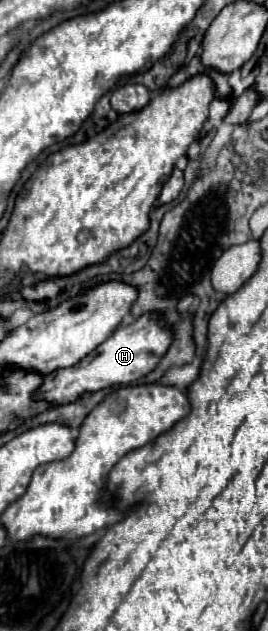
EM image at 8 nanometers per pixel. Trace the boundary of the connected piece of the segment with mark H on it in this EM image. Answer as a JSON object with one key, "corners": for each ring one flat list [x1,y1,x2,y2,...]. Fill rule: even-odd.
{"corners":[[143,314,141,318,129,322,127,326,119,326,107,342,99,344,87,358,79,360,71,368,59,368,43,378,43,384,35,390,35,400,45,400,51,408,63,406,67,402,75,402,85,392,93,394,103,388,131,384,143,376,147,376,159,362,159,358,167,352,169,344,173,342,173,334,165,328,159,328,159,318,155,314]]}

